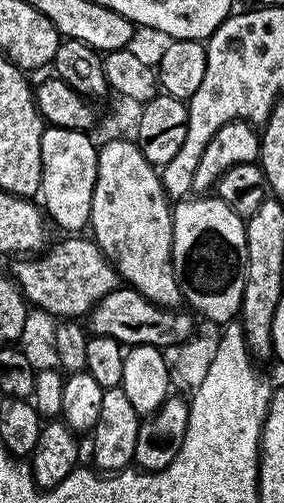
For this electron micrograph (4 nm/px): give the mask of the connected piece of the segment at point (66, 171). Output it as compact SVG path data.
M48 126L42 132L42 184L39 197L44 198L42 209L49 219L52 218L61 226L64 232L80 232L91 223L90 208L94 200L94 180L98 176L97 143L92 143L91 133L70 128Z

